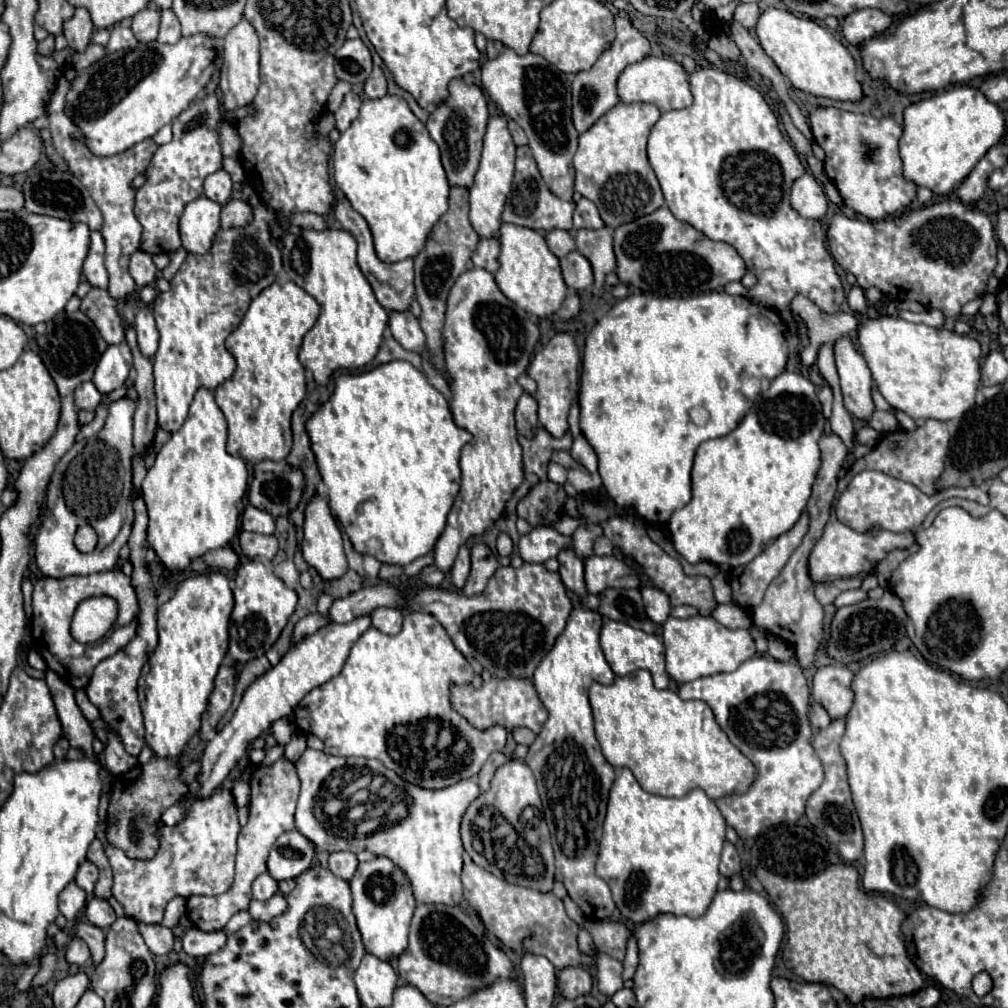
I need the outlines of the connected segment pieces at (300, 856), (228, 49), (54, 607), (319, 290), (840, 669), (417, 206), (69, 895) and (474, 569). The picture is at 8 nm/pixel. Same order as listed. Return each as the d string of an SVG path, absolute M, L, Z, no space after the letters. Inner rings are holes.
M299 830L283 832L269 852L267 870L277 882L297 878L299 874L311 868L313 858L315 848L309 838L299 834Z
M241 18L241 22L233 26L223 40L223 66L219 76L219 90L223 94L225 108L235 110L249 104L257 92L257 86L259 86L259 38L251 22L247 22L247 18Z
M121 570L95 572L89 576L65 576L65 578L39 578L33 584L33 618L31 618L31 636L33 648L43 656L47 666L55 670L69 686L85 688L91 680L95 666L113 656L119 648L129 644L137 632L137 616L139 616L139 596L131 578L127 578ZM107 594L113 596L119 604L119 616L109 632L109 646L101 644L79 644L71 636L71 618L79 606L79 602Z
M329 228L329 230L323 230L323 232L301 230L299 234L287 234L285 232L283 236L285 236L285 240L283 240L283 244L285 244L283 246L283 270L287 272L291 282L301 286L321 306L321 314L319 314L315 326L303 338L299 360L305 368L309 368L313 372L313 378L315 378L317 384L327 386L333 372L337 372L337 370L359 370L359 368L371 364L371 360L375 358L379 344L383 340L383 330L387 326L389 314L377 302L367 278L359 270L357 254L355 254L357 242L347 230L337 230L337 228Z
M821 666L813 676L813 700L823 704L831 718L845 718L853 706L855 694L851 694L851 672L845 666Z
M387 94L383 98L363 102L359 116L335 142L333 170L333 178L343 190L345 198L367 220L373 234L375 252L383 262L399 262L405 258L413 258L425 246L433 224L447 210L449 184L441 166L439 148L429 136L427 128L409 110L407 102L401 96Z
M71 882L61 894L59 894L59 910L67 920L75 920L77 914L85 908L87 894L83 894L83 888L79 888L75 882Z
M475 544L471 548L471 574L467 578L467 584L463 586L463 594L467 596L475 596L481 594L491 578L491 574L497 570L499 562L497 558L489 552L487 546L483 544Z

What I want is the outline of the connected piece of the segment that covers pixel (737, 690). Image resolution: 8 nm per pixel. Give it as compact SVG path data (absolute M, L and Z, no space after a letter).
M753 656L735 672L681 684L679 696L683 700L707 702L729 740L757 768L757 778L745 794L723 796L715 802L739 838L755 838L763 828L799 820L809 794L823 782L823 766L811 746L813 732L807 718L809 686L801 668L769 656Z

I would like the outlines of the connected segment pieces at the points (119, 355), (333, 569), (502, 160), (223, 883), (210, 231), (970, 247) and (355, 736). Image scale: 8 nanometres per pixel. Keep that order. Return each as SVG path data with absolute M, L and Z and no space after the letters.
M127 342L109 346L97 364L93 384L101 394L121 388L131 372L131 364L133 364L133 354Z
M315 494L307 506L305 506L305 524L303 524L303 558L309 562L309 566L317 568L323 580L333 580L345 574L347 570L347 558L343 552L343 540L341 540L341 530L337 528L337 522L327 506L327 500L321 494Z
M495 116L495 118L489 120L487 134L485 134L485 140L483 140L481 164L479 164L479 170L475 174L471 194L469 194L471 226L481 238L499 238L499 228L501 228L501 222L503 222L501 214L503 214L507 194L511 192L513 172L515 172L515 144L513 144L511 134L507 130L505 118Z
M217 790L205 800L195 800L181 824L159 824L159 848L151 860L133 860L123 854L123 850L109 844L105 854L113 868L113 896L117 884L117 902L123 906L125 916L135 922L159 924L163 920L165 904L173 896L223 894L233 882L239 828L237 806L231 792Z
M205 196L189 202L179 222L183 248L191 254L207 254L219 232L221 206Z
M943 200L937 204L913 208L879 222L837 214L829 224L827 242L833 258L841 268L857 278L857 284L863 290L875 286L893 302L915 300L925 308L941 310L947 318L957 318L961 306L969 300L975 300L983 292L989 276L997 266L997 242L993 238L991 220L987 214L959 200Z
M405 614L403 630L397 636L381 634L369 628L351 648L349 658L339 676L313 688L293 710L295 726L323 740L325 754L377 758L403 780L427 790L441 790L463 778L473 778L491 752L503 750L507 730L491 726L479 730L471 726L451 704L451 686L469 684L473 680L471 664L453 646L451 638L433 614Z

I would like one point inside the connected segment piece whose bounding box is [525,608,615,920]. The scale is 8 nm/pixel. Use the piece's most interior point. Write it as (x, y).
(574, 778)

